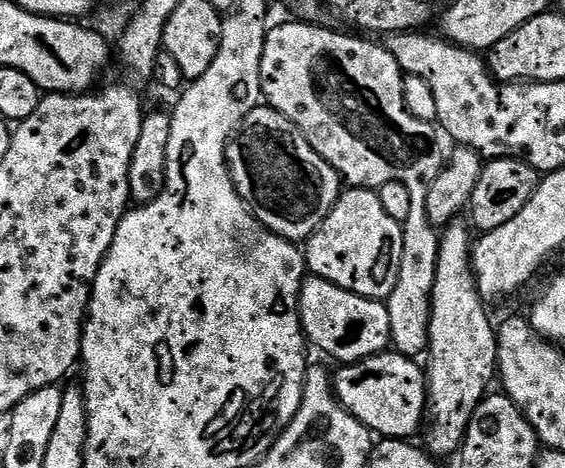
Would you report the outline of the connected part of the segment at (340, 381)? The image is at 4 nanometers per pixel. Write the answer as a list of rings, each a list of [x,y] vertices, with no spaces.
[[[387,350],[381,352],[380,354],[376,354],[375,356],[369,356],[368,358],[364,358],[363,360],[358,360],[354,364],[347,364],[345,366],[339,367],[339,372],[337,376],[333,377],[334,381],[334,394],[338,397],[338,400],[341,404],[351,412],[352,415],[357,418],[360,423],[362,423],[366,428],[370,429],[371,433],[377,434],[382,438],[389,438],[392,440],[410,440],[414,438],[414,435],[418,432],[418,423],[423,423],[424,417],[428,412],[428,393],[426,391],[426,373],[424,371],[423,365],[419,363],[417,359],[411,358],[409,356],[401,356],[399,352],[395,352],[393,350]]]

